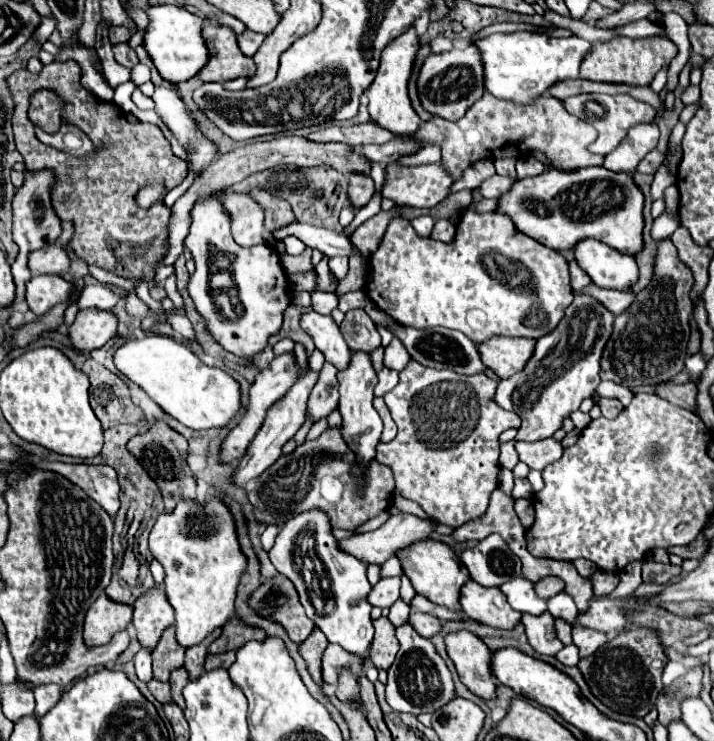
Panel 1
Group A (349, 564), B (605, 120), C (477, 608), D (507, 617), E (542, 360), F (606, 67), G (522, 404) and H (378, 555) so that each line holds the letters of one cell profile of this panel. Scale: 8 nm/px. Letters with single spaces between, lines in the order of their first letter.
A
B
C D
E G
F
H

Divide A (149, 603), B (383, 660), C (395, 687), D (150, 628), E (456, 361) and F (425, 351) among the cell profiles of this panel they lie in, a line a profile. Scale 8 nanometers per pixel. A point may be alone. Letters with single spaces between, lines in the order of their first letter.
A D
B
C
E F

